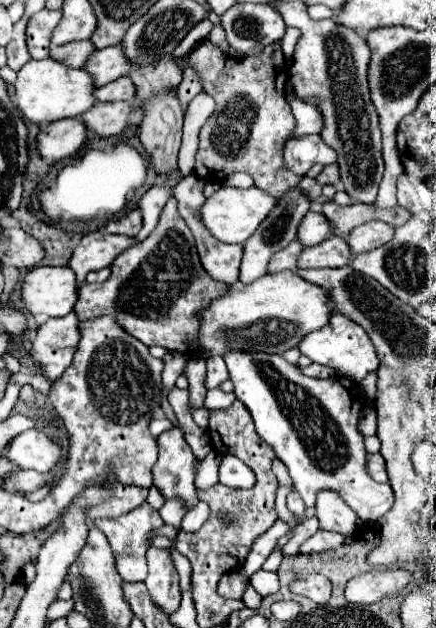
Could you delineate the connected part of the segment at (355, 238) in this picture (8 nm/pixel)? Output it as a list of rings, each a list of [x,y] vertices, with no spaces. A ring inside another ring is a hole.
[[[369,221],[359,227],[355,227],[349,235],[349,247],[351,253],[357,255],[361,251],[369,251],[373,247],[381,247],[389,243],[395,235],[395,229],[389,223],[383,221]]]

